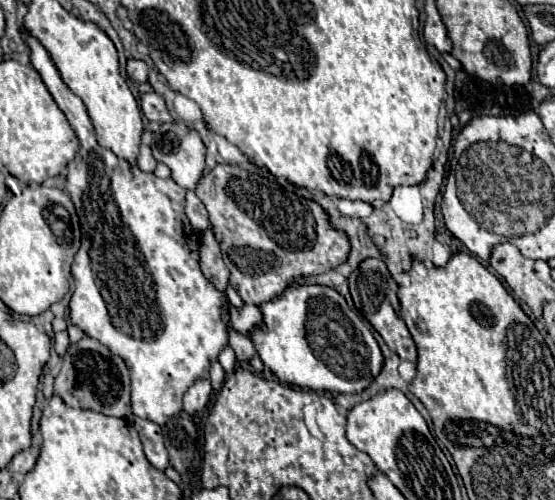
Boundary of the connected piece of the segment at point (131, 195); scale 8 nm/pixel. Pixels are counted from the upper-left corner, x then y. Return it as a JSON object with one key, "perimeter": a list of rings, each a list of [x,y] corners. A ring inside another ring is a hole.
{"perimeter":[[[23,30],[23,34],[25,34],[25,40],[27,40],[29,48],[31,48],[29,58],[31,58],[33,68],[41,74],[41,78],[43,78],[47,90],[51,92],[53,100],[57,102],[57,106],[59,106],[59,108],[63,110],[63,114],[67,116],[67,120],[69,120],[69,124],[73,126],[73,130],[75,130],[75,134],[77,134],[77,138],[79,138],[79,144],[81,144],[81,150],[79,150],[79,154],[75,156],[75,160],[67,164],[67,184],[65,184],[65,190],[69,192],[69,196],[71,196],[73,202],[75,202],[77,216],[79,216],[79,222],[81,222],[81,234],[83,234],[83,236],[81,236],[81,248],[79,248],[77,258],[75,258],[75,262],[73,262],[75,292],[73,292],[71,304],[69,304],[69,308],[71,308],[71,322],[73,322],[75,326],[79,326],[87,336],[97,338],[101,344],[105,344],[109,350],[113,350],[113,354],[125,358],[125,362],[127,362],[127,366],[129,366],[129,372],[131,372],[131,408],[133,408],[133,414],[139,416],[139,418],[151,420],[151,422],[155,422],[155,424],[165,424],[169,418],[173,418],[175,414],[179,414],[179,410],[181,410],[181,400],[183,400],[185,390],[187,390],[193,382],[197,382],[197,378],[205,378],[205,374],[207,374],[211,362],[217,360],[219,352],[221,352],[223,346],[227,344],[227,328],[225,328],[225,324],[223,324],[223,320],[221,320],[221,312],[223,312],[223,310],[221,310],[221,304],[223,304],[227,298],[225,298],[223,292],[215,290],[215,288],[207,282],[207,278],[203,276],[203,272],[201,272],[201,268],[199,268],[199,252],[197,252],[197,248],[199,248],[199,236],[197,236],[197,232],[191,228],[191,224],[189,224],[189,220],[187,220],[187,216],[185,216],[185,190],[183,190],[179,184],[175,184],[173,178],[161,180],[161,178],[157,178],[155,174],[147,174],[147,172],[141,172],[141,170],[137,170],[137,168],[131,168],[125,160],[117,158],[111,150],[101,148],[101,146],[97,144],[95,128],[93,128],[93,124],[91,124],[91,118],[89,118],[89,114],[87,114],[87,108],[85,108],[83,100],[81,100],[79,96],[75,96],[75,94],[67,88],[67,84],[63,82],[63,78],[61,78],[57,66],[53,64],[49,52],[41,46],[41,42],[39,42],[31,32],[27,32],[27,30]]]}

